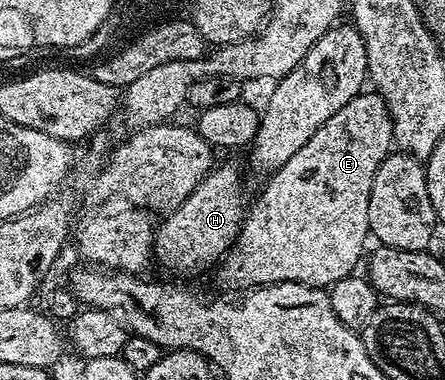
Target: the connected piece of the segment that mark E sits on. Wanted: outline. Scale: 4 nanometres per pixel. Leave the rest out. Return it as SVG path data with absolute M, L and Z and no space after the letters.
M362 92L343 108L338 108L278 172L267 179L264 191L245 213L240 234L231 250L219 263L220 278L232 292L247 292L271 282L301 282L307 286L331 288L338 280L350 276L365 257L364 245L370 242L370 188L374 172L393 153L392 117L384 99L375 92Z

